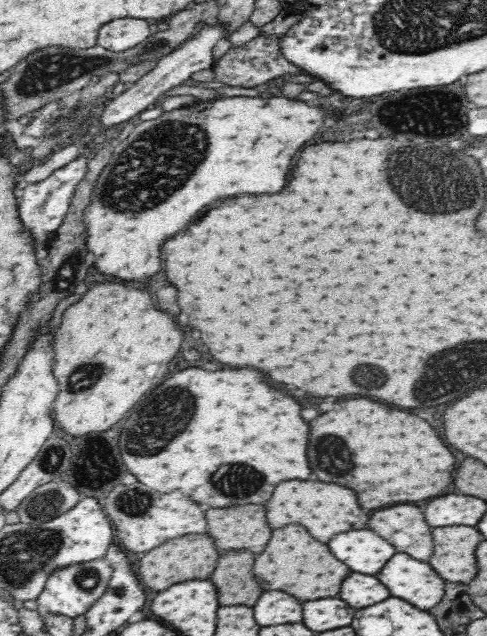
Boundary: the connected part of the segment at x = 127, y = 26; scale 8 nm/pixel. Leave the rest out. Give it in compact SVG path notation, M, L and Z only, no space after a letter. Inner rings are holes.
M119 19L113 23L107 23L99 31L97 46L103 47L112 52L122 52L137 47L144 39L151 34L149 23L144 19Z

